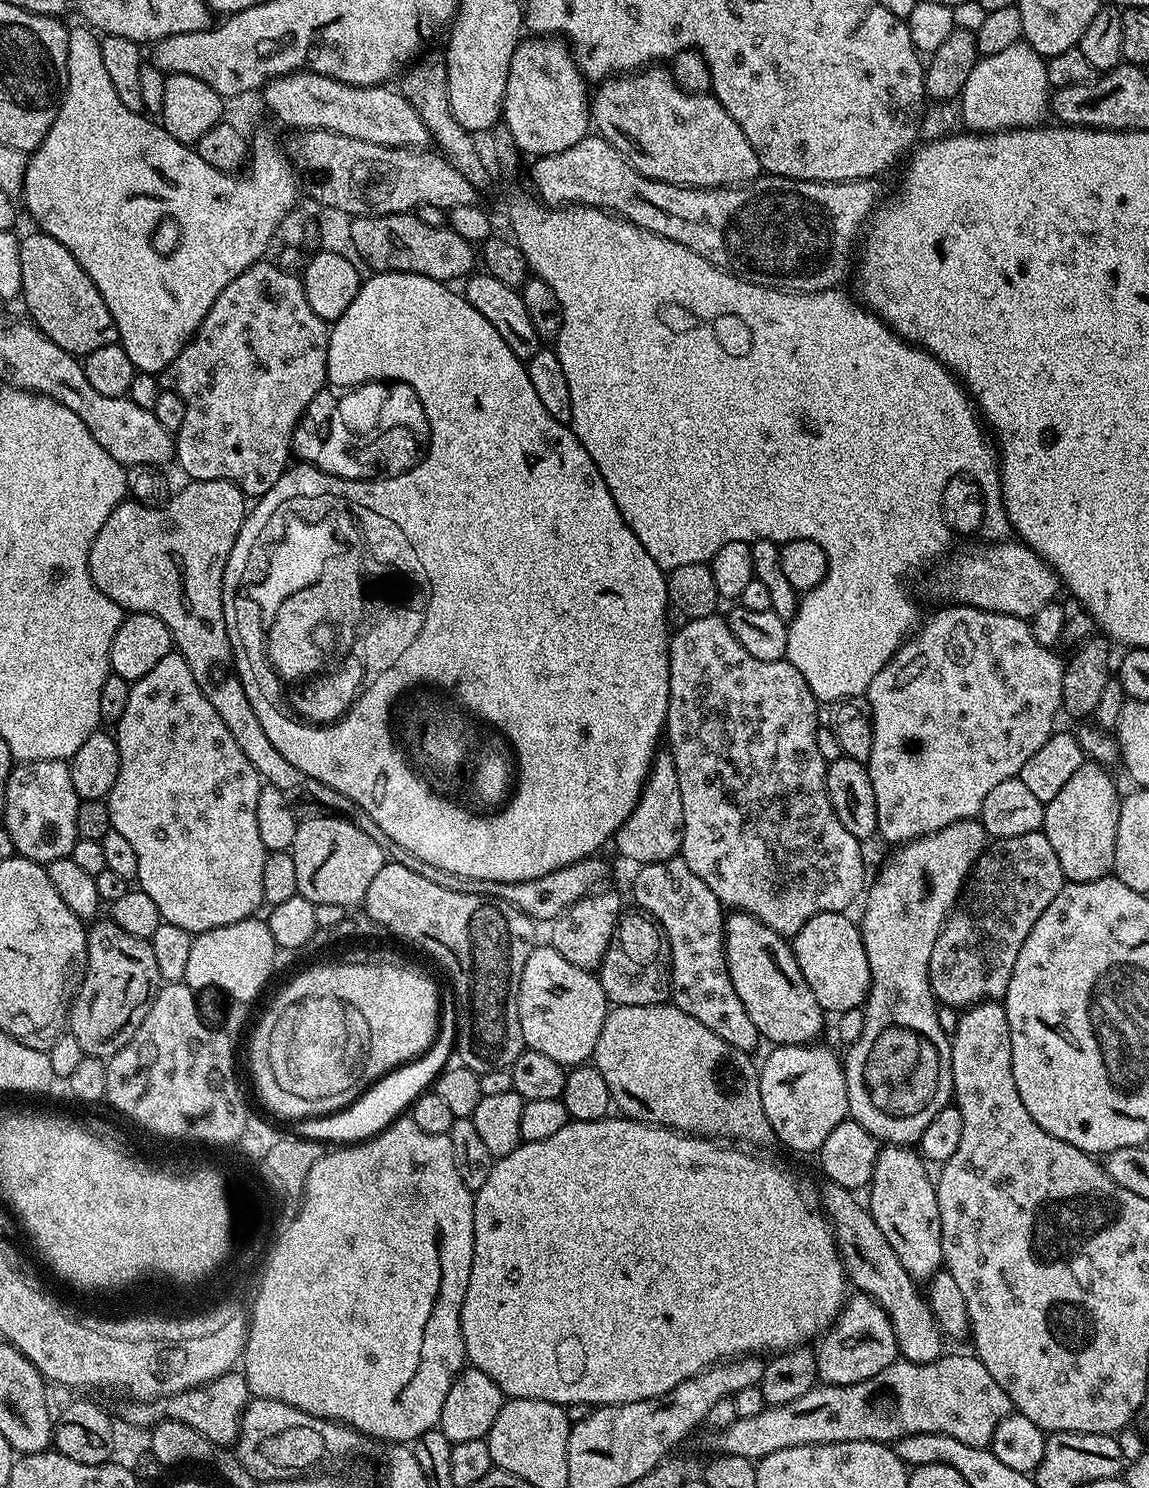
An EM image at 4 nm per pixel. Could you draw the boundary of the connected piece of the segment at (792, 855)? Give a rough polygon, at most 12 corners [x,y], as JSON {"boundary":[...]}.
{"boundary":[[668,646],[679,855],[785,938],[866,888],[787,659]]}

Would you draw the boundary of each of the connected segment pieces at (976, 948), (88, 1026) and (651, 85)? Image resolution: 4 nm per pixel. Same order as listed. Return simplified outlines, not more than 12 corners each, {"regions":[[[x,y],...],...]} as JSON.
{"regions":[[[1043,831],[989,843],[930,950],[937,1001],[1003,1001],[1065,883]],[[88,928],[67,1031],[118,1054],[160,993],[149,941]],[[664,66],[590,96],[595,131],[646,178],[761,175],[742,126]]]}

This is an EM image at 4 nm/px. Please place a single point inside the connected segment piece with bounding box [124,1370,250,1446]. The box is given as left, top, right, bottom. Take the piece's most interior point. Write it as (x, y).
(214, 1409)

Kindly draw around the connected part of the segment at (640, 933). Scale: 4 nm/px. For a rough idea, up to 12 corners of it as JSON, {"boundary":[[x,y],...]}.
{"boundary":[[640,910],[617,919],[598,975],[613,1005],[669,999],[664,930]]}

